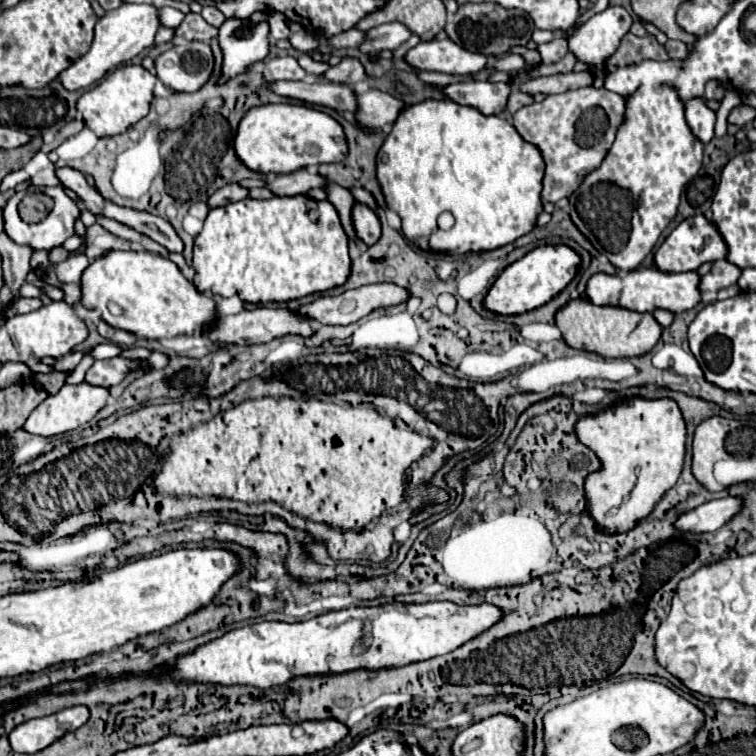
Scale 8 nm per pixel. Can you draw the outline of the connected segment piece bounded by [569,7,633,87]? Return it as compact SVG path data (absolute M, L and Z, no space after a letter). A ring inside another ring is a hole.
M609 7L603 13L593 15L589 21L585 21L571 37L569 37L569 51L575 55L577 61L589 65L589 73L593 75L593 87L603 87L607 77L607 59L617 51L619 41L625 37L625 33L631 27L631 15L621 7Z

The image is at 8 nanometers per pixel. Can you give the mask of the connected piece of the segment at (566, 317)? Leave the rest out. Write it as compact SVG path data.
M577 297L561 307L555 315L563 341L573 349L593 351L601 357L639 357L649 353L661 339L663 327L651 313L635 313L621 307L595 307L587 299Z

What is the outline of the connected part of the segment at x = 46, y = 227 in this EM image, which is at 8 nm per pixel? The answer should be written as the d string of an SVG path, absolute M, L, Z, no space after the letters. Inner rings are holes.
M57 185L57 187L33 187L33 191L43 191L43 193L47 193L47 195L55 201L53 211L51 211L43 221L39 221L37 225L29 225L29 223L21 221L21 217L19 217L19 213L17 213L17 205L19 205L21 197L25 195L25 191L19 191L19 193L15 193L15 195L7 201L7 205L5 205L5 209L3 209L5 233L7 233L13 241L17 241L17 243L21 243L21 245L29 245L29 247L33 247L33 249L55 249L55 247L61 247L63 241L69 239L69 237L75 233L75 221L81 217L79 205L77 205L77 201L73 201L73 199L65 193L65 189L63 189L61 185Z

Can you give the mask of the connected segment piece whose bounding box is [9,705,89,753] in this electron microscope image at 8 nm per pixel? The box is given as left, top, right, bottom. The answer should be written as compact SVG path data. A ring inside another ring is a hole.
M73 705L47 717L23 721L9 733L9 743L17 753L37 753L67 731L79 729L87 719L89 709L85 705Z

